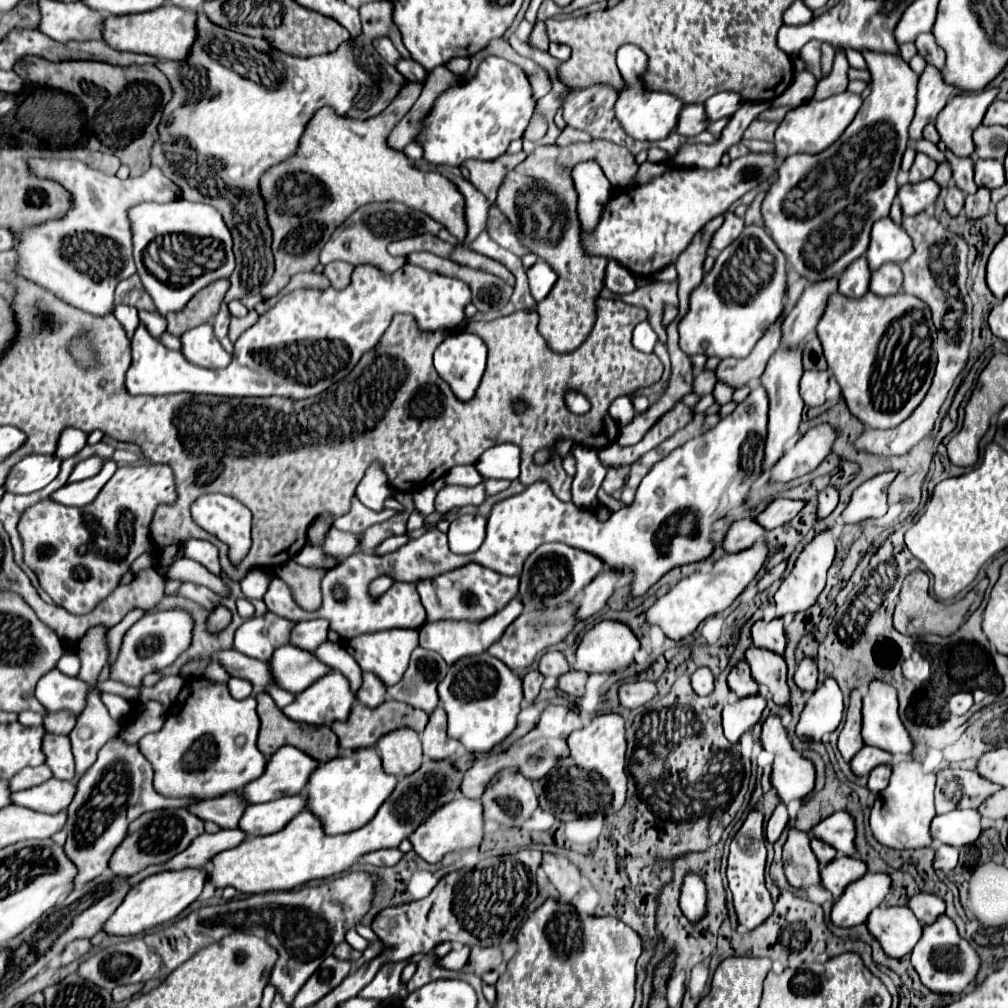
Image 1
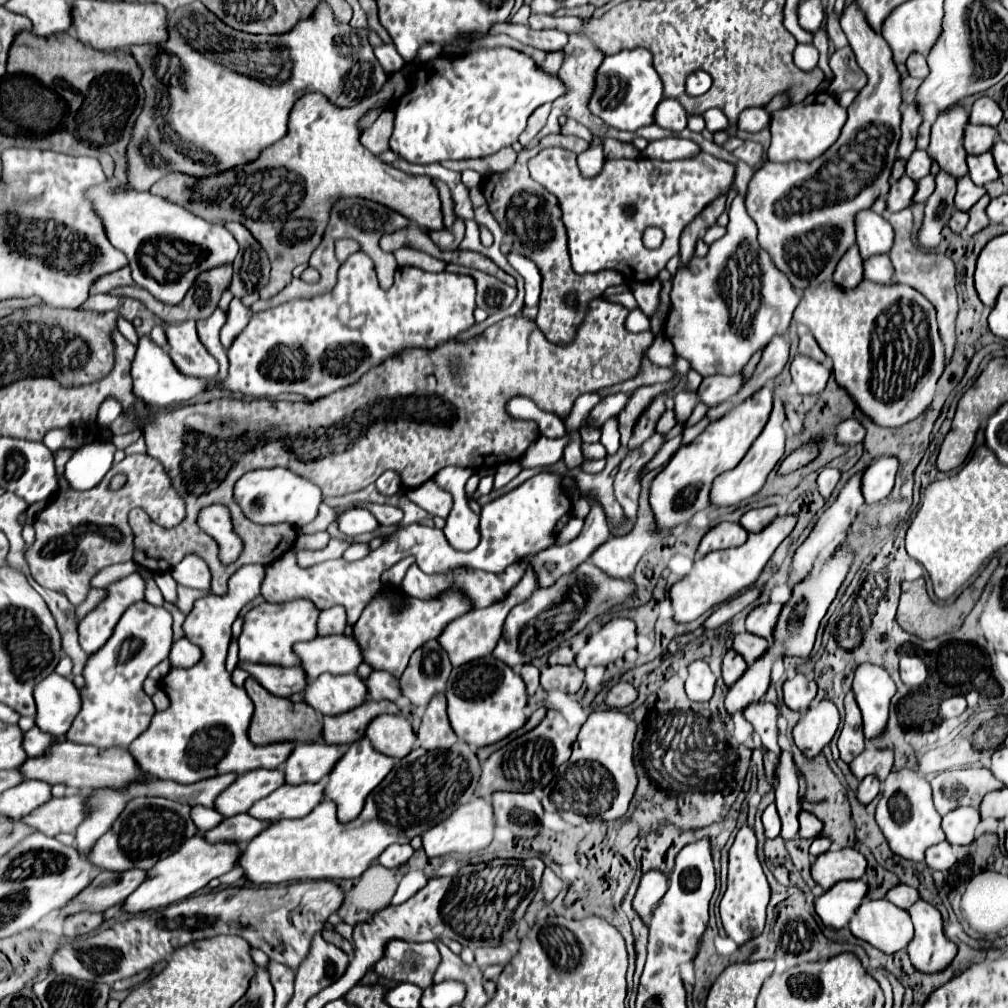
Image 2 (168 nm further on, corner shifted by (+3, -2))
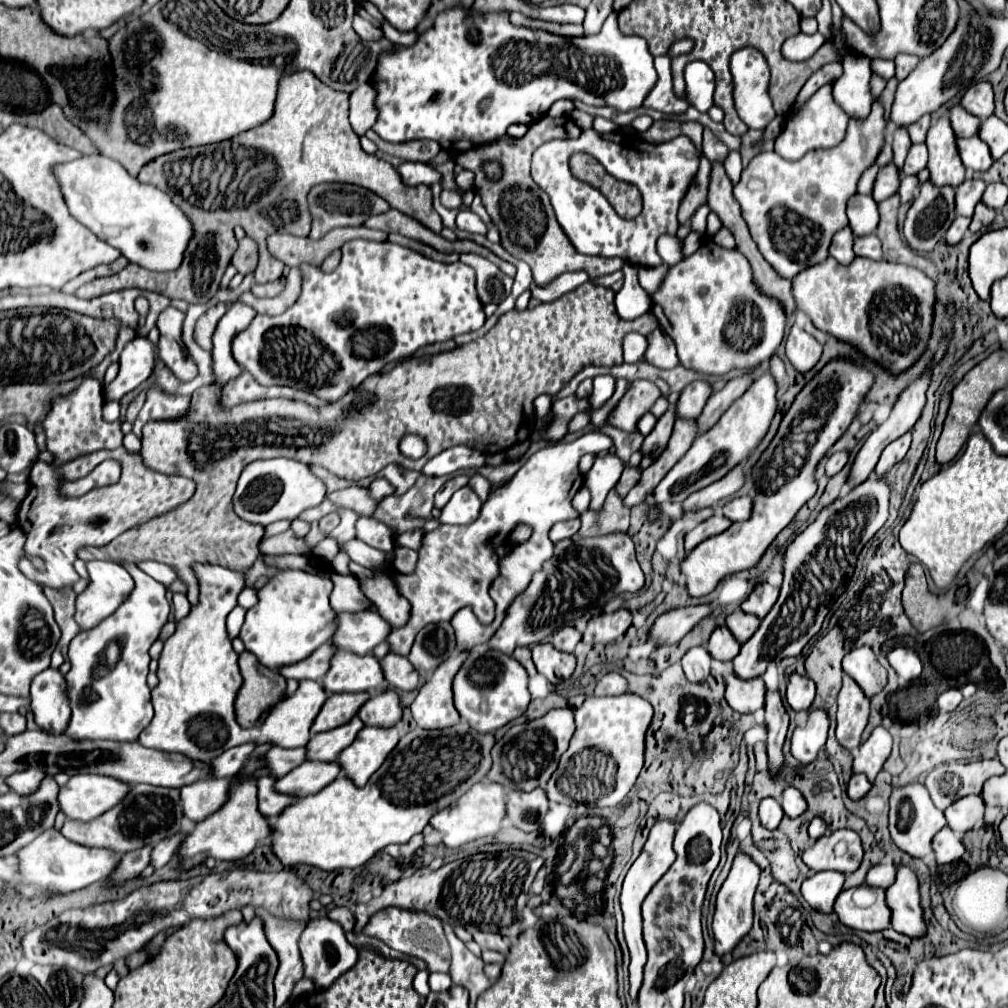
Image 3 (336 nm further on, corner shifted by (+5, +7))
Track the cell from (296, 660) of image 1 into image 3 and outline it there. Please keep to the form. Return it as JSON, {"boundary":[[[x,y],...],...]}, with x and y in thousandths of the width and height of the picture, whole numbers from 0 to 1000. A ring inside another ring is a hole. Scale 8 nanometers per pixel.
{"boundary":[[[362,605],[354,609],[336,609],[334,627],[330,631],[330,639],[334,643],[346,643],[354,649],[366,649],[374,639],[384,635],[390,621],[374,607]]]}

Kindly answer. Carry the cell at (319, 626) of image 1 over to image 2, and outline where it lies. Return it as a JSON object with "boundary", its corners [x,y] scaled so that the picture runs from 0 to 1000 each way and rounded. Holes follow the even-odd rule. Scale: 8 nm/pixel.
{"boundary":[[[336,602],[324,604],[314,614],[314,630],[324,632],[324,630],[330,630],[330,628],[340,628],[342,620],[344,618],[342,618],[340,604],[336,604]]]}

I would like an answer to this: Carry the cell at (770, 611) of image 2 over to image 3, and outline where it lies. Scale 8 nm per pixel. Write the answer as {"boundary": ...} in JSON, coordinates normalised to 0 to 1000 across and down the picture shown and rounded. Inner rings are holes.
{"boundary":[[[755,577],[747,583],[743,593],[735,599],[735,605],[749,609],[753,613],[759,613],[759,607],[763,607],[763,603],[767,603],[767,599],[771,597],[771,591],[773,591],[773,583],[761,577]]]}

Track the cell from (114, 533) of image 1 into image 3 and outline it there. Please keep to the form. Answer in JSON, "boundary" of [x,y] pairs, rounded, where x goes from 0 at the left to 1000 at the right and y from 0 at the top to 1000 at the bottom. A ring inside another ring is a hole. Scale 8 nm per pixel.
{"boundary":[[[124,444],[114,446],[98,446],[92,450],[84,450],[74,454],[59,464],[37,456],[29,470],[29,490],[21,498],[19,504],[19,524],[25,528],[25,550],[27,552],[41,552],[47,560],[45,567],[37,567],[29,554],[19,556],[19,565],[39,581],[49,583],[64,583],[72,581],[78,575],[78,569],[72,563],[76,556],[76,546],[80,542],[104,542],[118,530],[134,524],[138,520],[148,518],[154,512],[160,512],[172,506],[176,500],[182,500],[188,492],[191,492],[193,480],[182,472],[166,472],[146,464],[138,450],[128,450]],[[112,454],[118,456],[122,468],[116,480],[92,484],[84,492],[66,494],[59,490],[59,476],[76,476],[86,472],[96,460],[102,456]]]}

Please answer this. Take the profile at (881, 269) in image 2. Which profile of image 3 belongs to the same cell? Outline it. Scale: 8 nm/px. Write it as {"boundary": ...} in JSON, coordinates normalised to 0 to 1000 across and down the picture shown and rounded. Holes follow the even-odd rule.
{"boundary":[[[868,232],[848,234],[846,250],[848,250],[850,254],[858,254],[858,256],[864,256],[864,258],[874,258],[874,256],[876,256],[874,240],[870,238],[870,234],[868,234]]]}

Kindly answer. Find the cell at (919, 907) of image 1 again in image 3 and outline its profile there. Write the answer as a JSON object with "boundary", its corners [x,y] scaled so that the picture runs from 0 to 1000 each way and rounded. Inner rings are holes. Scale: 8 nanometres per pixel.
{"boundary":[[[882,851],[874,853],[872,857],[864,859],[860,869],[858,869],[858,877],[860,879],[872,879],[872,881],[880,881],[884,875],[886,875],[886,865],[888,865],[888,859]]]}

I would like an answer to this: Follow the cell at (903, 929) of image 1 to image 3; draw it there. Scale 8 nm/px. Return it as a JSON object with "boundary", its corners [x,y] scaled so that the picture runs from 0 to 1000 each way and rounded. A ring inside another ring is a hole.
{"boundary":[[[842,881],[828,893],[828,907],[832,913],[848,923],[868,925],[882,921],[882,901],[874,881]]]}

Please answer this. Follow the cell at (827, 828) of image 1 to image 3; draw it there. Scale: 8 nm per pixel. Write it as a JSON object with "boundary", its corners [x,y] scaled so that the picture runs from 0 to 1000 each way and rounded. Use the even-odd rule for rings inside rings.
{"boundary":[[[781,780],[777,784],[777,794],[775,794],[775,800],[779,804],[779,808],[783,812],[791,812],[793,806],[799,806],[799,792],[795,790],[795,786],[787,780]]]}

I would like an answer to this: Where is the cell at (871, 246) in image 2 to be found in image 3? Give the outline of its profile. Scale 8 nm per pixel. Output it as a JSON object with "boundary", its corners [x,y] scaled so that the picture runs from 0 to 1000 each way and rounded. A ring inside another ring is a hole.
{"boundary":[[[856,192],[844,194],[840,200],[840,216],[848,234],[866,232],[870,228],[870,218],[872,218],[870,200],[864,194]]]}

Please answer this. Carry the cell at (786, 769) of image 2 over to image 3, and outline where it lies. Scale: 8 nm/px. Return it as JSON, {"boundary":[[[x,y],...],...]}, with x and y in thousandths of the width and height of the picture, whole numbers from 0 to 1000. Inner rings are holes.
{"boundary":[[[773,685],[759,688],[759,716],[763,722],[761,728],[761,746],[763,746],[763,758],[765,758],[765,766],[769,768],[775,760],[777,760],[777,736],[779,736],[779,728],[781,728],[781,720],[783,720],[783,710],[777,702]]]}

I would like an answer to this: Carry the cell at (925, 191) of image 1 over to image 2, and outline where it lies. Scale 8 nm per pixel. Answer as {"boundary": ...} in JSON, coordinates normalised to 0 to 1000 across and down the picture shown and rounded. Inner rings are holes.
{"boundary":[[[896,174],[890,182],[886,182],[884,189],[882,189],[882,195],[880,195],[882,197],[880,199],[882,211],[890,211],[890,209],[894,209],[898,205],[904,205],[908,189],[910,189],[910,182],[904,180],[900,174]]]}

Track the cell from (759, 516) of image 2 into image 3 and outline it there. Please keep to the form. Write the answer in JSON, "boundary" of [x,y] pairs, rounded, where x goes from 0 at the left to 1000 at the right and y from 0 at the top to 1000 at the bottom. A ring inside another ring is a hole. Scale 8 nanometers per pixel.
{"boundary":[[[735,492],[735,494],[727,494],[725,498],[721,498],[717,502],[717,512],[723,514],[725,518],[733,518],[733,516],[741,516],[743,508],[745,508],[745,500],[747,496],[743,492]]]}

